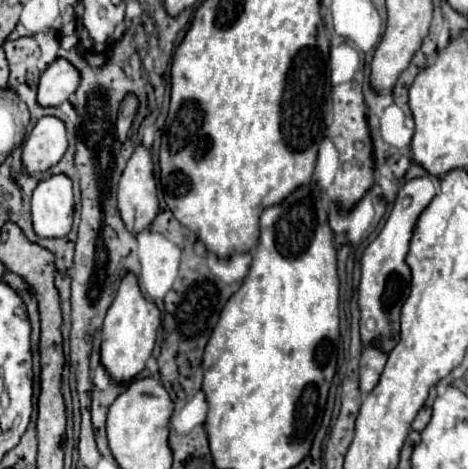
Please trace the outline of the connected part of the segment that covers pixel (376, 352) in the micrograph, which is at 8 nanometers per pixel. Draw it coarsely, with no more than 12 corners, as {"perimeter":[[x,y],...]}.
{"perimeter":[[378,347],[360,359],[360,391],[370,393],[386,367]]}

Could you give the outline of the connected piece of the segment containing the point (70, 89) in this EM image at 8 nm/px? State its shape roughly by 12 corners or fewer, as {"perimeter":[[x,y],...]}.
{"perimeter":[[56,59],[40,77],[38,103],[60,107],[80,73]]}

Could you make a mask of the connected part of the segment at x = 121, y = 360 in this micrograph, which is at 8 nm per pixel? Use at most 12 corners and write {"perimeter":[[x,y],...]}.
{"perimeter":[[128,273],[102,327],[100,361],[126,385],[154,349],[158,307]]}

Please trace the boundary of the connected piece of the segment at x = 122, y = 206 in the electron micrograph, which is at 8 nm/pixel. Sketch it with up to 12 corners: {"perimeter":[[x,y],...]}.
{"perimeter":[[144,145],[120,177],[118,211],[138,235],[158,215],[152,157]]}

